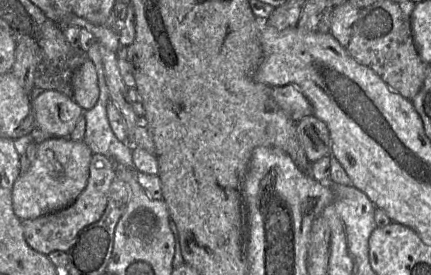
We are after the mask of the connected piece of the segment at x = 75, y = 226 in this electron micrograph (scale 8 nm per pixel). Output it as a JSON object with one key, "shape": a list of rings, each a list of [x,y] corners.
{"shape":[[[93,154],[87,185],[78,198],[68,207],[30,221],[22,221],[23,233],[28,245],[45,255],[60,250],[67,252],[86,226],[95,223],[103,215],[108,201],[109,189],[116,177],[116,163],[101,154]]]}

